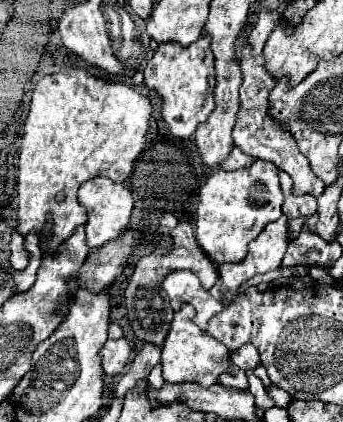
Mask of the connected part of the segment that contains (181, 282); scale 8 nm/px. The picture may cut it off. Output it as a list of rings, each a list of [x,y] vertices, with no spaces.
[[[190,270],[172,272],[172,276],[166,276],[162,282],[162,288],[168,292],[174,310],[180,310],[182,304],[192,304],[196,308],[198,326],[202,330],[208,330],[208,320],[224,310],[222,302],[210,296],[210,292],[202,288],[198,276]]]

